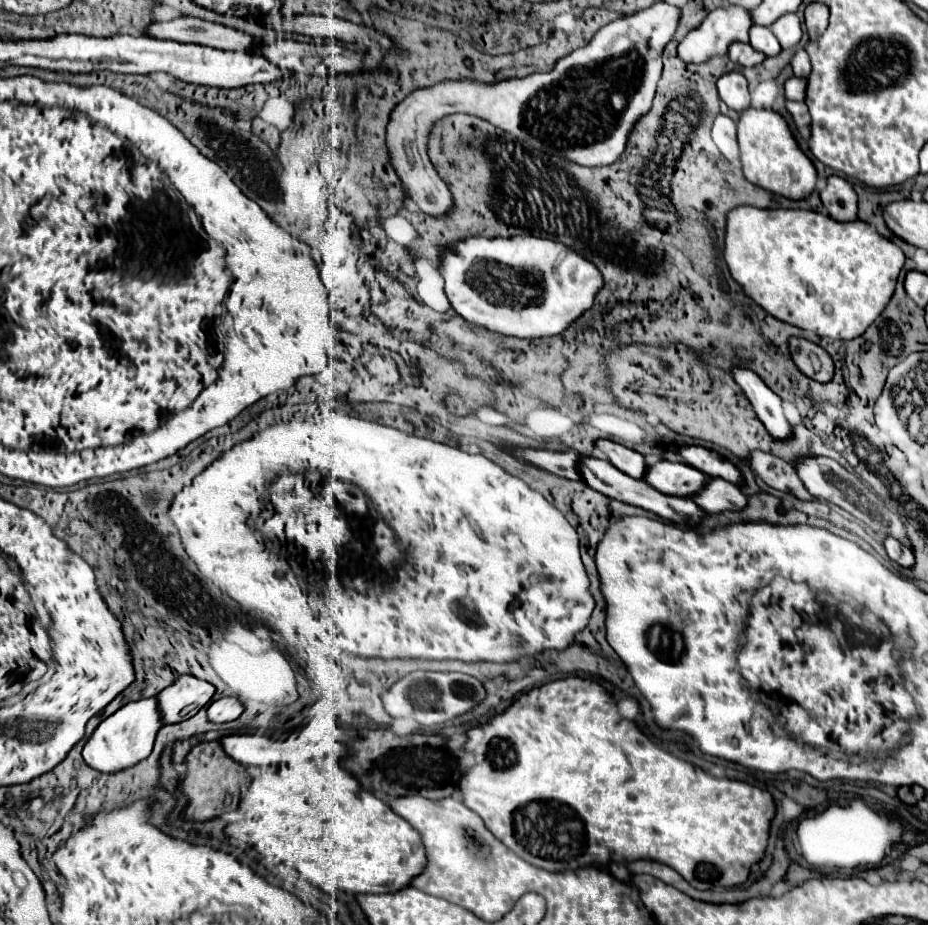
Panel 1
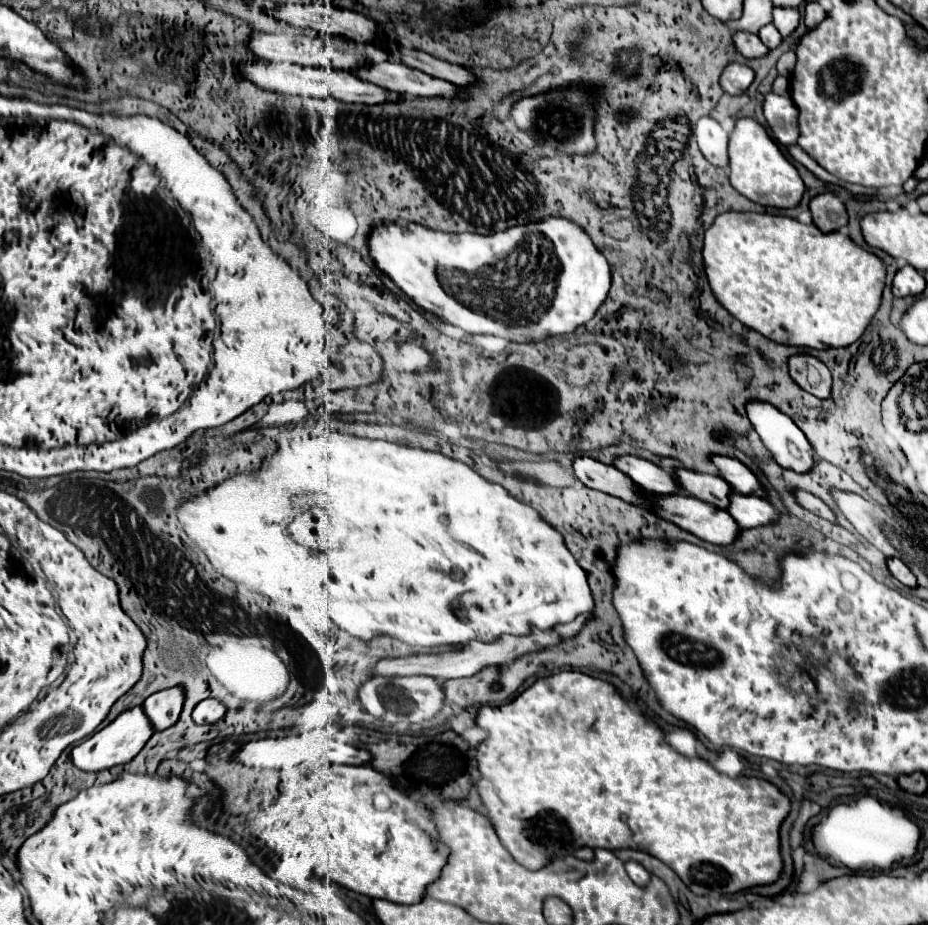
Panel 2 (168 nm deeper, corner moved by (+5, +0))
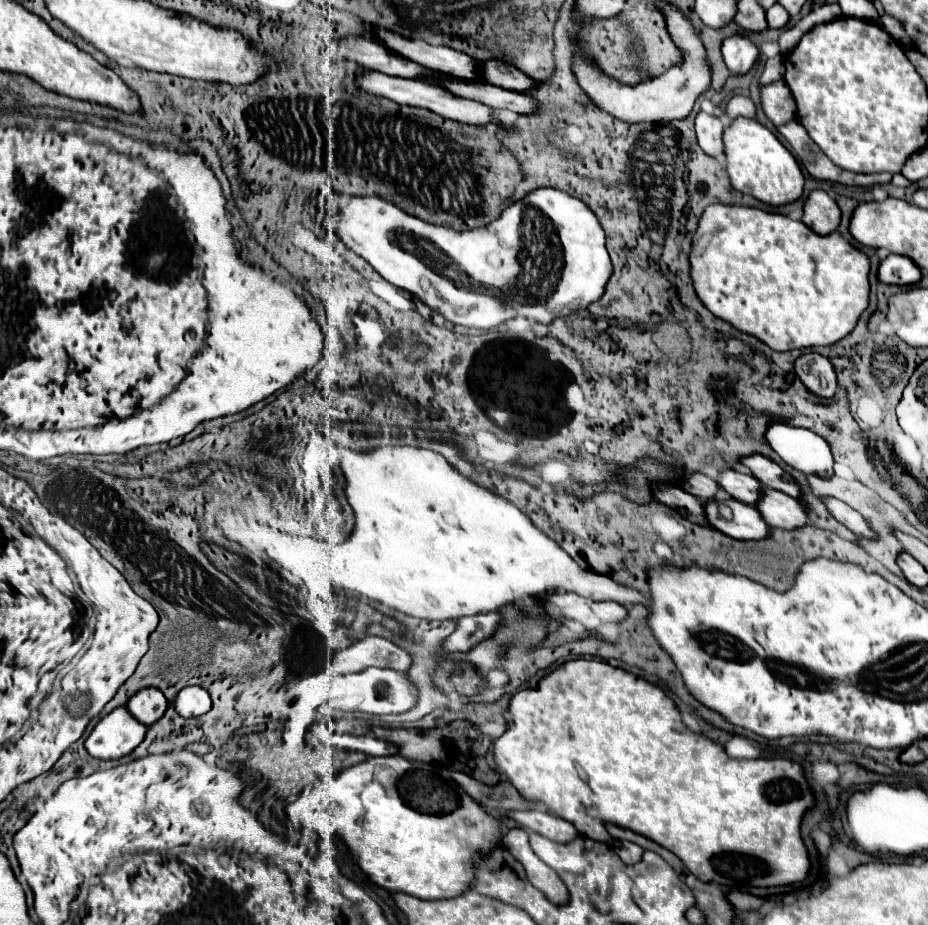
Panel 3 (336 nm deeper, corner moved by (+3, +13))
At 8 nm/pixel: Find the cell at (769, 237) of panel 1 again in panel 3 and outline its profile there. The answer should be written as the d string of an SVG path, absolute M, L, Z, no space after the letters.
M712 204L712 206L708 206L704 210L704 214L698 222L698 230L694 234L690 264L692 264L694 288L696 288L698 298L704 302L704 306L714 316L730 322L734 328L738 328L742 332L748 332L748 334L756 336L758 340L764 340L772 350L778 350L778 352L786 352L786 350L794 350L794 348L808 348L808 346L830 346L830 344L842 340L844 336L848 336L856 328L856 322L858 322L860 314L868 308L868 300L870 300L870 282L868 282L870 258L864 252L854 248L840 232L820 236L814 230L810 230L806 224L802 224L800 220L792 220L784 214L764 212L760 208L732 206L732 204Z

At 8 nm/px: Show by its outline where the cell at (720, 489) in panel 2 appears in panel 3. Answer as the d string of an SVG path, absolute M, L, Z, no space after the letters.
M722 470L716 482L734 500L740 500L744 504L756 504L760 490L762 490L762 484L752 474L742 474L736 470Z

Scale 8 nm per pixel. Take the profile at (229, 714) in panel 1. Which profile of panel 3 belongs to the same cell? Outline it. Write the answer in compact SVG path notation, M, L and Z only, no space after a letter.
M188 686L176 696L174 706L180 712L180 716L184 716L184 718L202 716L202 714L206 714L210 710L212 698L210 698L208 690L200 688L200 686Z

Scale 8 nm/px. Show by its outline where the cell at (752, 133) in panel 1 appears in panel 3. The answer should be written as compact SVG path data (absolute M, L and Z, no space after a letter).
M738 116L724 130L724 146L728 158L728 176L736 190L752 194L754 198L780 206L802 196L804 176L796 158L780 144L780 140L758 120Z

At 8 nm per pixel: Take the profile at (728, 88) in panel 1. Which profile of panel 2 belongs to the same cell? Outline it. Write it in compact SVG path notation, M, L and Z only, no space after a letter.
M732 63L732 65L726 65L720 77L720 85L730 95L742 95L750 87L752 79L754 79L754 71L748 65Z

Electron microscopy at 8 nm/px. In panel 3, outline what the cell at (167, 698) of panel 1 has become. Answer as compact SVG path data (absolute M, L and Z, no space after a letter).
M144 688L144 690L136 692L128 702L130 714L136 720L140 720L144 726L150 726L156 720L160 720L164 716L166 708L168 708L168 700L166 700L164 692L158 688Z

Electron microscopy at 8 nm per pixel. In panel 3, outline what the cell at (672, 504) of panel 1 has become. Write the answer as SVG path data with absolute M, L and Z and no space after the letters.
M732 498L724 500L724 504L730 506L732 520L726 520L720 514L716 500L704 502L706 520L708 520L710 528L714 528L722 534L728 534L736 540L762 540L768 536L768 524L762 520L762 516L758 514L756 508L752 508L744 502L736 502Z

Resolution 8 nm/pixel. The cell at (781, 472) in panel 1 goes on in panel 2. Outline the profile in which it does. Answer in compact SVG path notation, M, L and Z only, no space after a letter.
M798 491L798 493L796 493L796 499L798 499L798 503L800 503L804 509L816 513L816 515L822 517L822 519L828 519L828 521L836 523L836 515L834 515L834 511L832 511L822 499L810 495L808 491Z

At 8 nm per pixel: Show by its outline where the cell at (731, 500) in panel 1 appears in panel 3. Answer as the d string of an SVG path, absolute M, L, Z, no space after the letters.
M762 488L760 500L756 502L756 510L766 520L766 524L776 528L792 530L796 526L808 524L804 506L796 498L772 488Z

